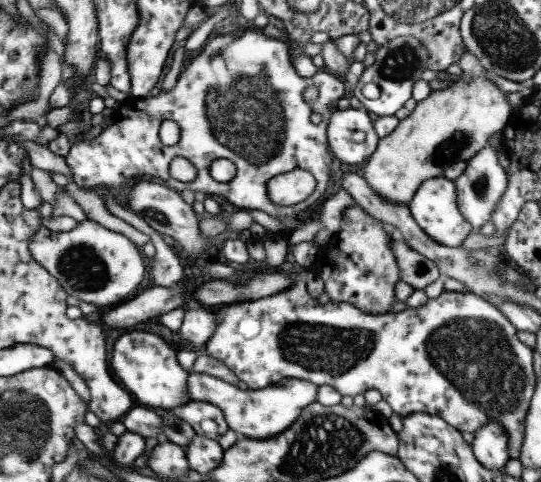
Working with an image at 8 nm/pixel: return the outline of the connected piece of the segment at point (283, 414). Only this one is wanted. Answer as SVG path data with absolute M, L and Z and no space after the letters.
M190 373L190 381L188 381L190 389L190 397L192 401L208 401L218 405L224 411L224 417L230 425L230 429L242 437L250 437L250 439L274 439L280 437L282 433L288 433L288 429L292 429L292 425L296 425L296 421L300 421L302 411L308 405L316 403L318 397L318 385L310 383L310 381L284 381L280 385L272 385L268 389L258 389L258 391L242 391L240 387L214 377L210 373Z

